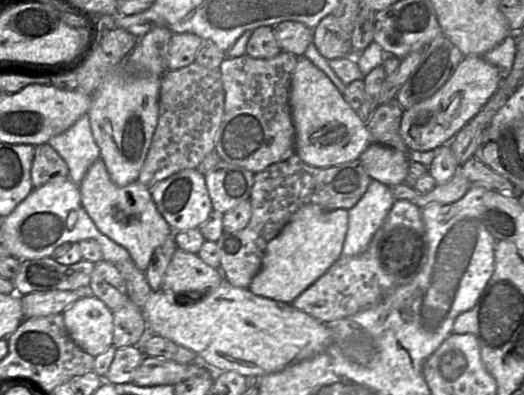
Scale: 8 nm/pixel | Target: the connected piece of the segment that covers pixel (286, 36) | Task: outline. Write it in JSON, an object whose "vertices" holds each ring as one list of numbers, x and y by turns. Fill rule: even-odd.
{"vertices":[[281,22,273,27,273,32,281,50,297,57,304,56,307,47,313,42,313,29,301,22]]}

